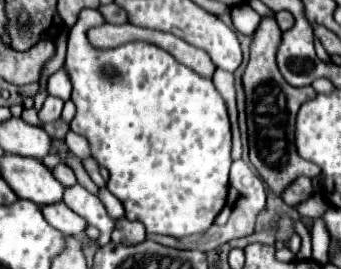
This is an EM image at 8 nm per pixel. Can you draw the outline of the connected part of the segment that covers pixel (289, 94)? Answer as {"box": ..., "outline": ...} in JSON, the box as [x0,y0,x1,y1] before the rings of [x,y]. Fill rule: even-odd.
{"box":[241,28,321,194],"outline":[[[259,28],[253,34],[251,42],[251,54],[249,64],[241,76],[243,88],[245,88],[245,112],[247,112],[247,128],[249,128],[249,158],[259,176],[275,190],[277,194],[283,192],[297,176],[309,176],[315,178],[321,170],[313,164],[303,160],[295,150],[295,116],[303,102],[309,102],[317,96],[317,92],[307,88],[295,88],[285,82],[281,76],[277,62],[275,62],[275,50],[279,42],[275,42],[275,32],[259,32]]]}

